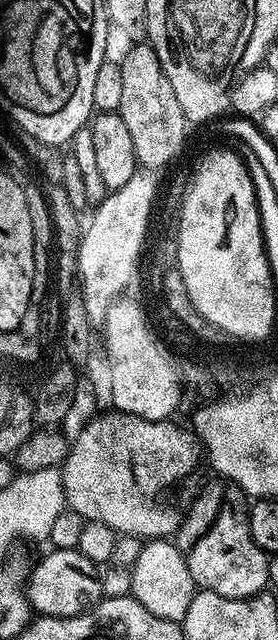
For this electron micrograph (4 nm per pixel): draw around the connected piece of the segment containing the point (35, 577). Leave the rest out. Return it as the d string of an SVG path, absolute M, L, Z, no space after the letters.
M50 550L50 555L45 555L30 570L27 575L27 594L29 606L38 616L54 615L60 619L66 619L72 615L84 615L86 611L97 606L103 596L101 594L101 576L98 564L92 563L87 557L83 557L80 551Z

